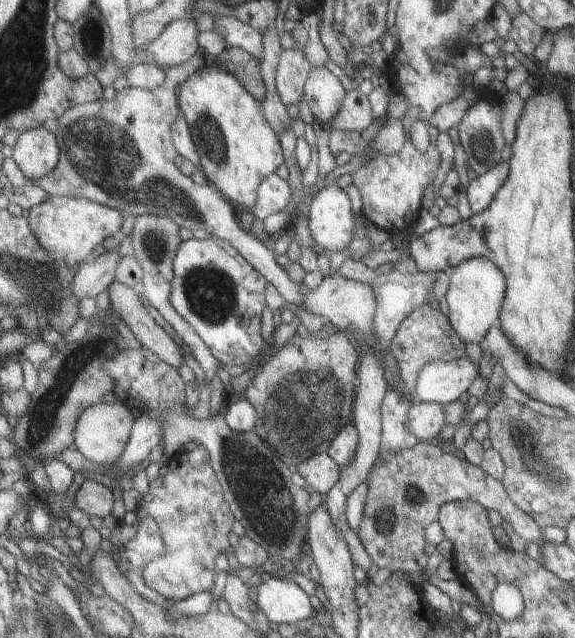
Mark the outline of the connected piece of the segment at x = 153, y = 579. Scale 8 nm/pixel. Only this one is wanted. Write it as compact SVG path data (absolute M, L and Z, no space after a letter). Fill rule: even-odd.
M196 443L196 447L192 451L179 451L170 461L172 471L168 471L162 477L156 477L150 482L148 496L142 501L142 505L138 507L138 521L133 525L120 523L116 525L116 531L137 531L136 525L139 526L140 520L148 516L156 519L162 533L166 551L162 553L162 557L156 557L154 561L150 561L144 567L143 579L151 589L162 595L162 597L172 601L182 601L188 599L196 593L211 591L216 579L216 557L222 554L230 547L228 541L228 533L232 531L232 525L236 523L236 517L232 513L230 505L224 497L223 485L220 484L216 476L215 468L211 463L210 453L202 443Z

